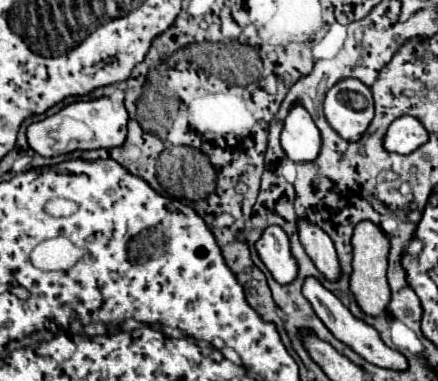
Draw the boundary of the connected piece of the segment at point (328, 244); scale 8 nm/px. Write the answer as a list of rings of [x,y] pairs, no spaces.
[[[298,217],[298,235],[300,235],[300,243],[304,245],[306,253],[310,255],[310,259],[314,261],[318,271],[326,279],[332,279],[332,281],[338,279],[340,265],[338,265],[334,243],[330,241],[328,233],[318,229],[318,225],[310,225],[310,221],[306,221],[306,217]]]

